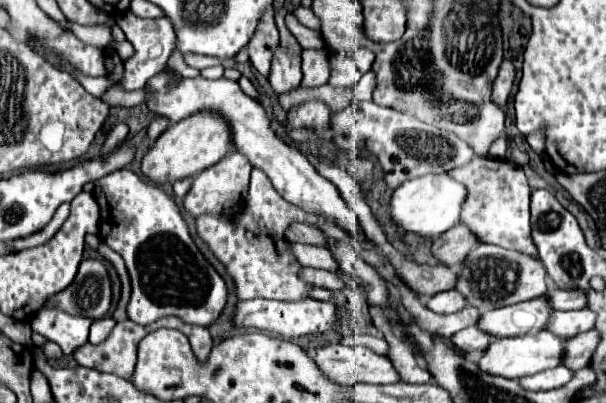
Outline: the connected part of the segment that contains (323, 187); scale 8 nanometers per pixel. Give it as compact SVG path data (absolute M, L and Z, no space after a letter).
M166 71L166 73L158 73L158 77L154 77L150 85L146 85L146 91L148 91L146 105L154 115L166 117L170 125L198 111L222 115L224 121L230 125L230 135L232 135L232 143L236 151L248 157L252 167L262 169L270 177L274 189L280 193L282 199L290 201L292 205L298 205L300 209L306 209L306 213L318 213L320 217L330 217L330 221L334 221L338 227L348 231L352 239L358 239L362 249L366 251L376 249L368 243L364 229L358 221L358 215L346 205L340 191L328 179L324 179L298 149L286 145L282 139L274 135L274 131L270 129L270 119L266 117L266 111L262 109L262 105L254 101L252 97L248 97L246 93L242 93L236 81L230 81L226 77L210 81L210 79L204 79L202 75L194 79L178 79L176 83L172 83L172 79L174 75Z

